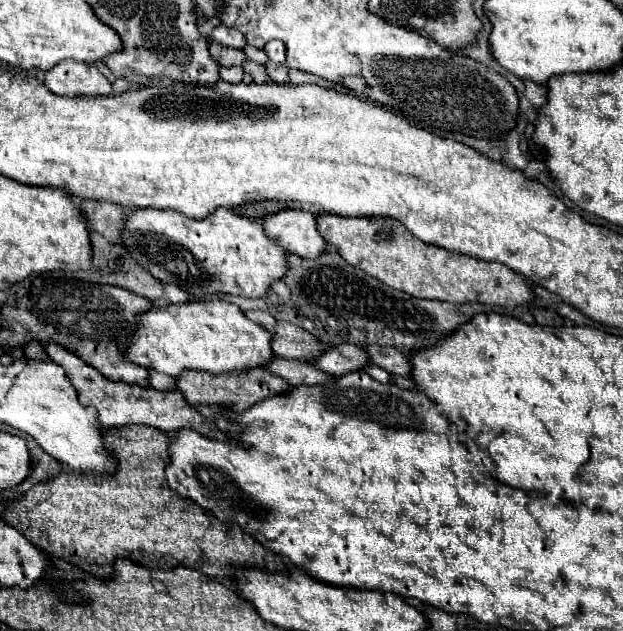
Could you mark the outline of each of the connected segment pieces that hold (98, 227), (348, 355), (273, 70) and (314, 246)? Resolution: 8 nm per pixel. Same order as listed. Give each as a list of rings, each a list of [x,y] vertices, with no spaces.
[[[81,200],[79,210],[85,216],[89,230],[99,232],[109,242],[115,242],[119,238],[119,232],[125,220],[123,206],[117,206],[111,202],[99,202],[99,200]]]
[[[339,344],[331,346],[321,360],[315,360],[311,366],[321,368],[321,372],[329,372],[331,376],[341,376],[347,372],[357,372],[367,364],[367,356],[361,346]]]
[[[267,62],[265,68],[267,68],[267,76],[269,76],[271,82],[277,82],[277,84],[285,84],[285,82],[289,82],[289,78],[287,78],[287,66],[285,66],[285,64]]]
[[[283,210],[261,220],[265,234],[279,242],[285,252],[301,258],[317,258],[325,250],[325,240],[315,226],[315,214],[303,210]]]

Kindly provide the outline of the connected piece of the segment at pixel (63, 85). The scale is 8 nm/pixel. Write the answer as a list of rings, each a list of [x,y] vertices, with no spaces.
[[[65,60],[45,74],[45,86],[59,96],[109,96],[111,82],[87,62]]]

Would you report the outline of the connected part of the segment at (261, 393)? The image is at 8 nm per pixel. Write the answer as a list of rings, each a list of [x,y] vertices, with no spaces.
[[[253,368],[253,372],[231,372],[229,376],[209,376],[207,372],[185,372],[185,376],[177,376],[175,386],[185,396],[185,400],[191,402],[191,406],[193,404],[217,404],[217,406],[227,406],[235,412],[243,412],[267,396],[289,390],[289,384],[285,380],[269,374],[263,368]]]

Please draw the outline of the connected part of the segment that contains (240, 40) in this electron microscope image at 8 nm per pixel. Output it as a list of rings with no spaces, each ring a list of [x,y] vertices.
[[[219,24],[217,28],[213,28],[213,32],[209,34],[209,38],[211,38],[211,42],[217,42],[217,44],[221,42],[221,44],[233,46],[233,48],[245,48],[245,44],[247,44],[247,40],[245,40],[245,36],[241,32],[231,30],[231,28],[223,26],[223,24]]]

